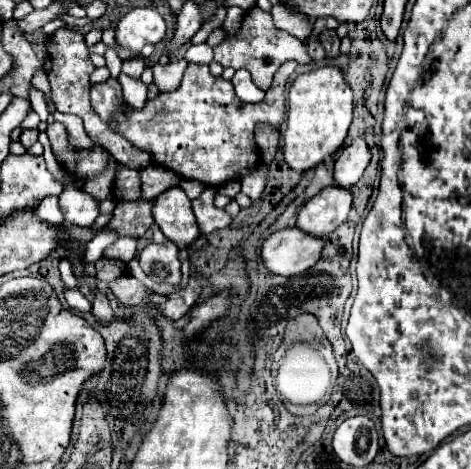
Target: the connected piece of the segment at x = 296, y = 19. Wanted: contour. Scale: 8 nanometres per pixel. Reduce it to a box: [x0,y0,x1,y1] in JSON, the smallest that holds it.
[271,4,313,42]

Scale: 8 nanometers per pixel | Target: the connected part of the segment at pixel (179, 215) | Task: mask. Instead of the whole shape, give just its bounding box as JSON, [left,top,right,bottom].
[152,185,200,247]

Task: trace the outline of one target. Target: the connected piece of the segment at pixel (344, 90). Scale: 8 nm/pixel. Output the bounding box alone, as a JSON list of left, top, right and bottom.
[284,67,352,173]

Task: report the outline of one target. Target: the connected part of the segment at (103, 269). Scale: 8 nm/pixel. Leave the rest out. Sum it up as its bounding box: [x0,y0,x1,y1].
[96,259,124,281]

